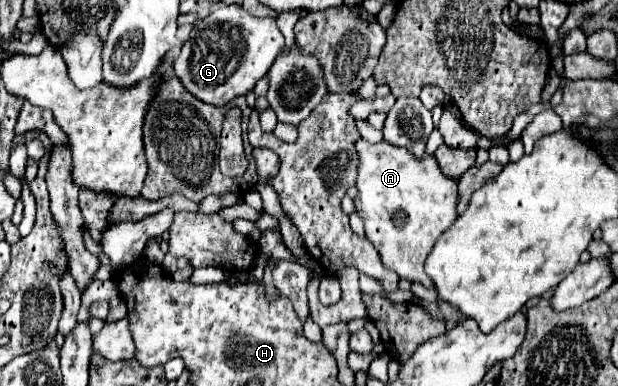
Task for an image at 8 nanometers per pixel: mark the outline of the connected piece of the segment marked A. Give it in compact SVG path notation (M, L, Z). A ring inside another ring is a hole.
M360 138L354 146L360 160L356 178L358 196L354 198L354 206L364 220L366 238L374 244L388 270L394 270L400 278L410 282L434 288L432 280L424 272L424 260L438 236L458 218L456 180L446 178L440 172L434 156L424 154L422 158L414 158L410 150L390 146L384 140L370 144Z

